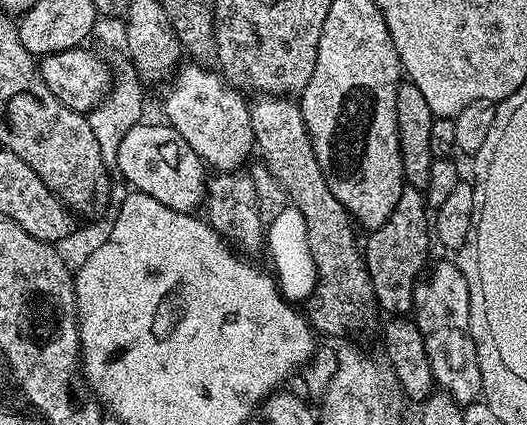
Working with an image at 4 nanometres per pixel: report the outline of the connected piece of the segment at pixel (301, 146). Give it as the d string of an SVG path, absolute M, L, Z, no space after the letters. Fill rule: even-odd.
M260 94L255 98L257 100L251 101L248 113L259 159L284 188L290 204L302 212L316 263L317 284L306 301L306 319L317 333L344 336L359 324L368 324L378 316L376 295L364 264L364 254L361 245L356 245L357 229L342 202L338 202L338 198L330 194L330 186L326 186L322 166L318 166L318 158L314 158L314 146L299 103L271 94Z

